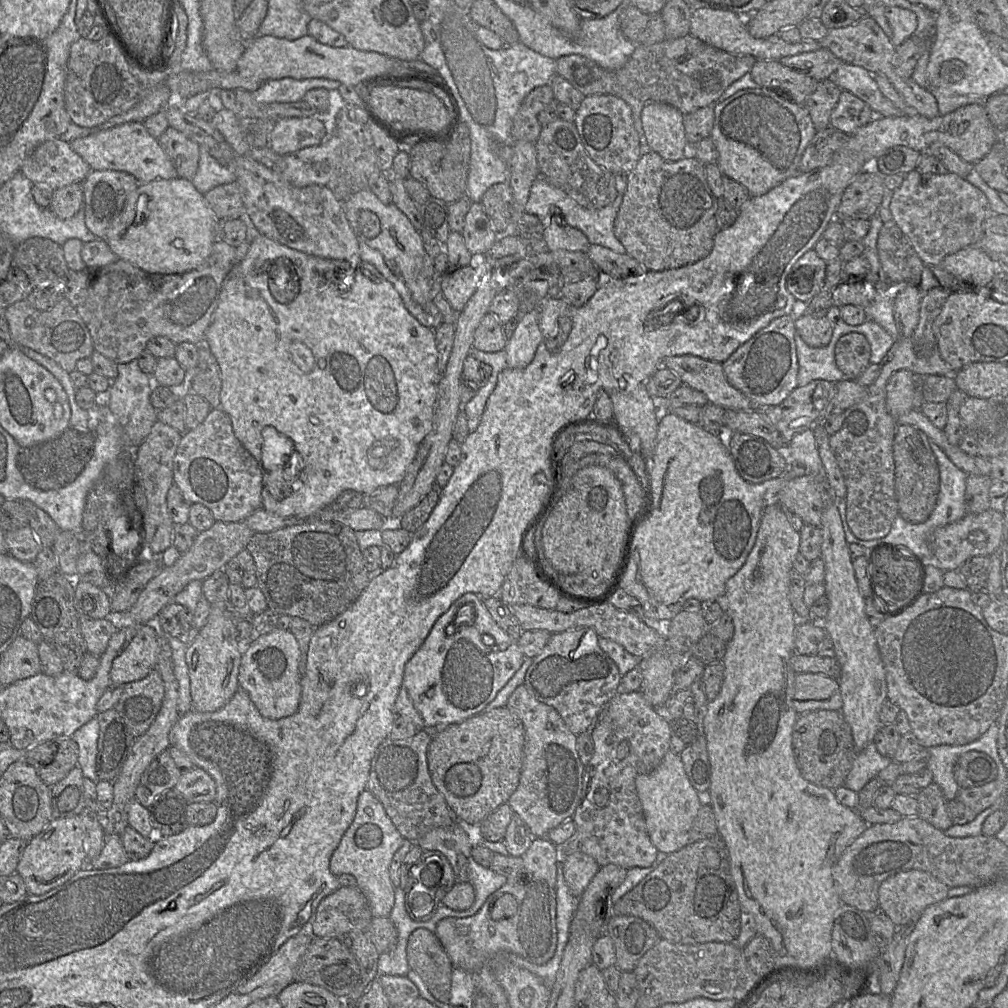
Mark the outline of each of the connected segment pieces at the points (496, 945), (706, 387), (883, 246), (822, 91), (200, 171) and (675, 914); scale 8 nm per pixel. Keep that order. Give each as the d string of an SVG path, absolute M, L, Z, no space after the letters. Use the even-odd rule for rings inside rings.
M547 837L534 838L521 857L521 865L506 877L504 885L487 897L476 914L466 918L447 917L438 922L434 933L454 967L475 972L498 952L514 953L538 965L545 964L553 957L557 946L556 867L557 861L561 859L561 856L558 855L558 846ZM504 894L511 894L515 897L516 912L509 918L493 920L490 916L491 906Z
M691 354L679 355L679 356L669 356L662 361L662 365L672 370L681 379L682 383L696 389L705 394L708 399L708 403L720 406L724 409L740 410L740 409L765 409L765 408L753 408L751 401L738 389L729 384L726 379L722 363L706 360L698 356Z
M894 221L883 223L878 235L877 250L887 282L919 285L925 264Z
M824 79L818 82L816 90L805 101L804 105L817 131L830 126L831 113L841 92L842 89L831 79Z
M199 146L199 165L191 182L202 194L206 194L212 188L236 181L233 171L212 157L205 146Z
M719 834L705 838L703 840L690 843L682 849L668 854L667 857L658 864L658 867L655 868L651 873L644 877L634 888L624 894L615 904L614 904L614 914L616 915L632 915L639 917L651 926L653 926L658 932L660 938L667 939L674 943L680 944L699 944L706 942L733 942L739 934L740 925L741 925L741 913L742 906L739 902L738 892L733 882L731 873L730 873L730 864L729 864L729 855L725 845L725 842ZM713 849L714 852L717 852L716 863L706 862L706 854Z

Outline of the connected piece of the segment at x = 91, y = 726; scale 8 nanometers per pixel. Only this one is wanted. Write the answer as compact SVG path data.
M96 716L72 735L79 747L78 766L82 769L85 778L97 783L99 781L96 772L96 756L99 732L100 727Z

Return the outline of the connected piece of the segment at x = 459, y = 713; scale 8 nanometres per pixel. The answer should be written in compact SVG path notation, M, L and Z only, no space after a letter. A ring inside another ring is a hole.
M459 598L434 623L423 644L408 660L395 702L396 716L403 716L420 730L446 727L481 713L521 667L525 656L517 640L511 638L492 619L483 601L461 604Z

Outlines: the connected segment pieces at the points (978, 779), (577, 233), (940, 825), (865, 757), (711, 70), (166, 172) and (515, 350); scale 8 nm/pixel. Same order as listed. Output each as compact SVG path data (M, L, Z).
M980 751L962 754L954 766L954 778L960 788L985 785L997 779L997 773L994 760Z
M552 215L551 224L544 228L543 239L549 251L567 250L586 252L590 243L586 235L577 228L561 223Z
M932 782L916 796L918 815L939 830L945 831L954 825L947 810L948 801L941 788Z
M874 741L871 742L862 751L855 754L852 769L845 780L844 786L857 793L860 792L891 761L892 759L888 756L882 756L879 753Z
M688 34L652 45L636 45L626 64L617 70L606 70L582 55L561 56L556 60L556 74L584 96L630 94L644 103L671 105L685 115L714 105L733 82L750 73L756 61L751 55L733 55Z
M127 122L102 132L74 139L70 145L92 170L123 171L134 176L138 183L178 177L171 160L158 140L148 133L143 122Z
M537 309L523 311L518 326L505 346L507 366L517 369L528 366L533 361L541 340Z

